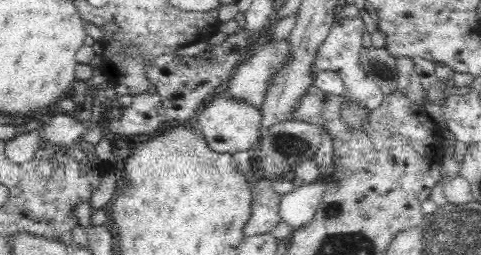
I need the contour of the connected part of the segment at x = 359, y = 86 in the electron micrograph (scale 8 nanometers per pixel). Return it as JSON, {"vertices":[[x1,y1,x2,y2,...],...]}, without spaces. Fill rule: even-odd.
{"vertices":[[335,17,334,25,330,27,320,47,315,51,309,71,312,71,314,75,321,71,338,74,338,78,342,79,342,84,344,84,345,97,354,100,354,102,360,102,360,104,372,111,380,105,384,94,370,80,361,62,362,37,364,37,364,33,366,33,366,30,360,17,351,19]]}

